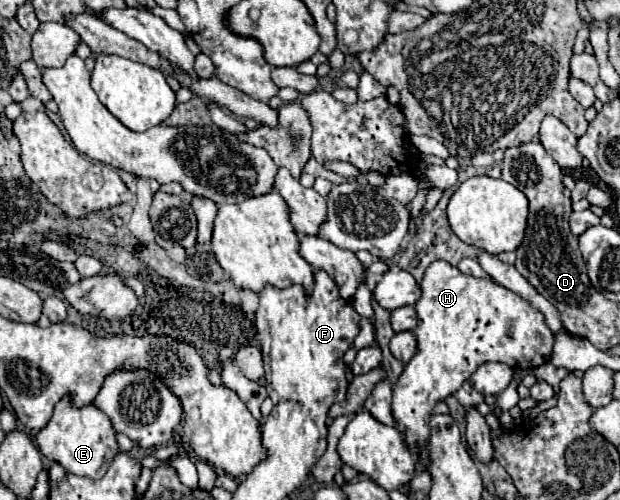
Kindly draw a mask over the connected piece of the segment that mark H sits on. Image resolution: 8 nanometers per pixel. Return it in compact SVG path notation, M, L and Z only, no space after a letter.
M434 261L426 269L420 287L422 297L414 305L418 317L418 325L414 329L418 351L404 365L404 371L392 389L394 391L392 415L402 429L402 439L406 447L416 459L416 471L426 471L426 465L420 459L420 445L426 445L426 439L430 439L430 417L434 405L454 395L462 387L462 383L468 381L470 375L486 361L500 361L510 365L512 369L534 369L550 361L554 333L550 331L550 327L546 327L546 319L542 319L542 315L538 315L538 311L534 311L534 307L530 307L526 299L514 295L514 291L490 279L464 275L446 261Z

